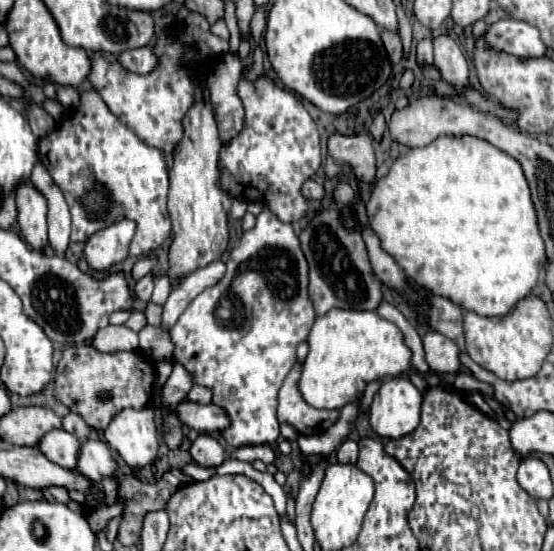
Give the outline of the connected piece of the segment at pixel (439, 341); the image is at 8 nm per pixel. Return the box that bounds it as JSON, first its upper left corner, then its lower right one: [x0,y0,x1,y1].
[421,330,461,374]

